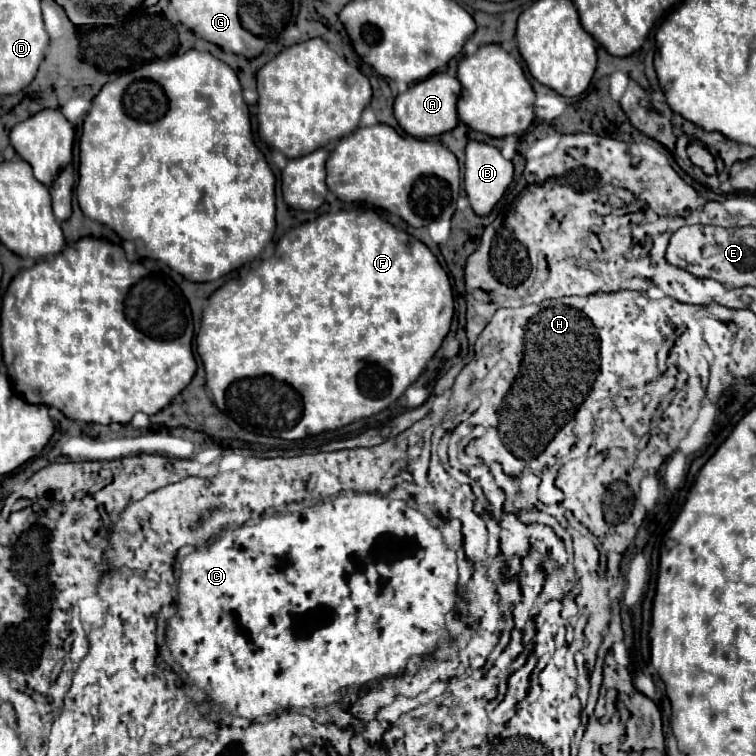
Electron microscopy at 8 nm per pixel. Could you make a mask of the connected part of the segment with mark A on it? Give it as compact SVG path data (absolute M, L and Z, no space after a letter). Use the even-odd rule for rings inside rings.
M433 73L431 77L413 83L405 93L395 97L395 119L399 127L413 137L435 137L445 131L451 131L457 125L457 97L461 83L447 73Z

